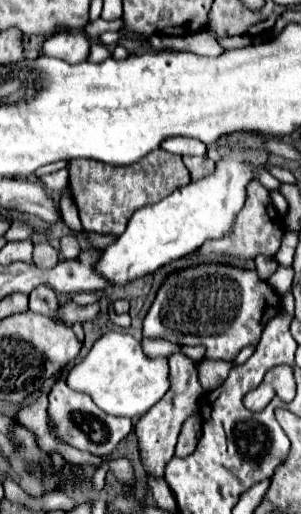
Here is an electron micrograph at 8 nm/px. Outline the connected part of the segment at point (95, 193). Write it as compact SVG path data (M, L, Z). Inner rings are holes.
M152 150L142 158L142 162L134 162L134 166L102 166L102 162L90 160L70 160L70 192L72 200L78 206L78 216L82 220L82 228L98 234L116 234L120 236L128 224L128 218L134 210L142 206L160 202L170 196L176 188L186 186L190 182L190 174L182 164L182 158L174 154L166 154L164 150Z

